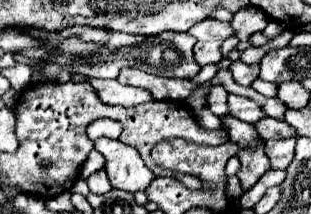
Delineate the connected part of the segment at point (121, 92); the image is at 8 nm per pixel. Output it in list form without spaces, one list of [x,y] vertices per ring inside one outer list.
[[[87,78],[87,80],[105,104],[137,106],[137,104],[151,102],[151,100],[153,100],[153,96],[151,96],[145,88],[127,86],[127,84],[117,82],[116,79]]]

